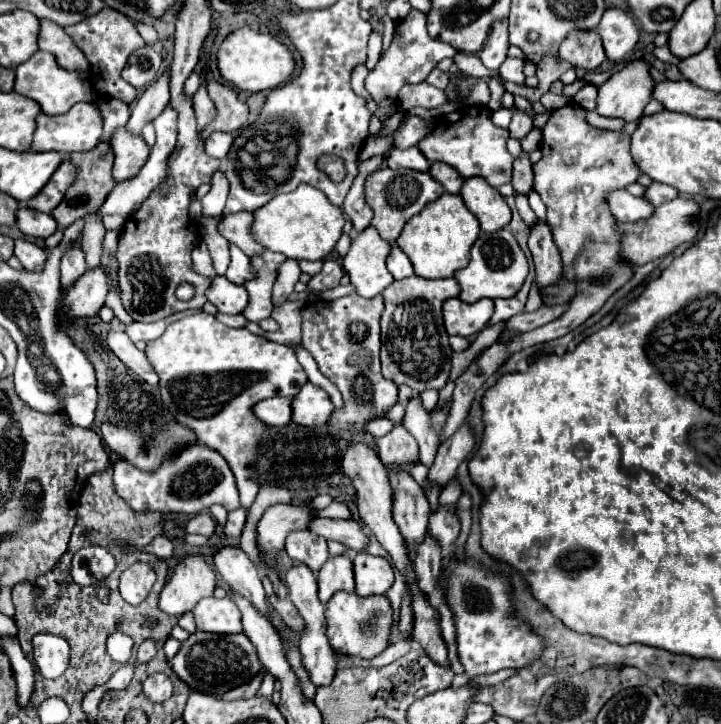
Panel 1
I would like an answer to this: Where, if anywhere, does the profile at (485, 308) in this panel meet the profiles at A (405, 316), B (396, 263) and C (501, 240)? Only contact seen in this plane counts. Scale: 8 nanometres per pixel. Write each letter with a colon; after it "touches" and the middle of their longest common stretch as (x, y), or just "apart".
A: touches (442, 314)
B: apart
C: touches (474, 301)

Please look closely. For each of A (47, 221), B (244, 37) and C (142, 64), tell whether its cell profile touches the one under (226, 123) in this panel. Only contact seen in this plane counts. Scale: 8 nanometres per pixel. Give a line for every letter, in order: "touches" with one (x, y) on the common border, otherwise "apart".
A: apart
B: touches (234, 87)
C: apart

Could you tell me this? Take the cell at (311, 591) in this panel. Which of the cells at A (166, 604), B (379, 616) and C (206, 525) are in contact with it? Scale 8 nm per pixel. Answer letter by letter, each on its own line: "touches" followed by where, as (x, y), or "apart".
A: apart
B: touches (325, 631)
C: apart

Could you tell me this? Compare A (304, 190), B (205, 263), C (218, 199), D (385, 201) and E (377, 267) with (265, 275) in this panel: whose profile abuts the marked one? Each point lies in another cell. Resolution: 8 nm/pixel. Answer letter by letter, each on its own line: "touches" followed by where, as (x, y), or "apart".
A: touches (276, 252)
B: apart
C: apart
D: apart
E: apart

